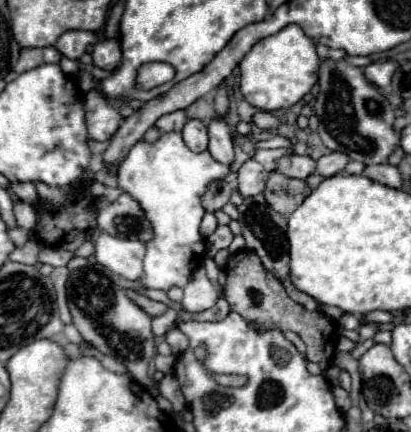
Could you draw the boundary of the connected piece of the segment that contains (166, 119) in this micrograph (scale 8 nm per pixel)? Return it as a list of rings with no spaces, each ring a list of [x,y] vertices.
[[[176,110],[170,114],[164,114],[156,120],[156,128],[160,128],[162,132],[180,132],[186,124],[186,112],[184,110]]]

